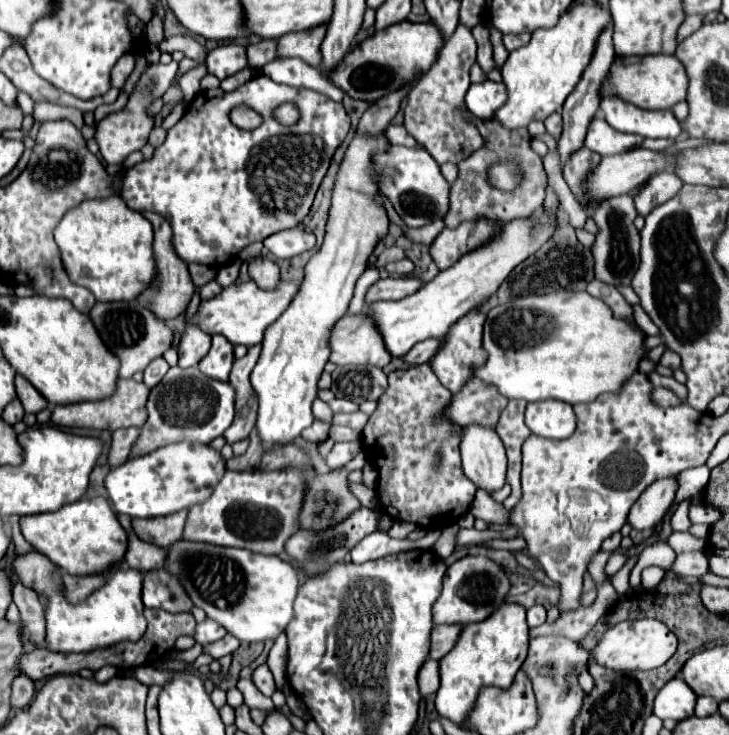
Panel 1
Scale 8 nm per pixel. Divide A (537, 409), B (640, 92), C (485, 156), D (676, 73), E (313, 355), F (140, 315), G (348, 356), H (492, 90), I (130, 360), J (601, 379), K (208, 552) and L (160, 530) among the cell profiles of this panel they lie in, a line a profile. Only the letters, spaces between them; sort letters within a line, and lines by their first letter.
A
B D
C
E
F I
G
H
J
K
L

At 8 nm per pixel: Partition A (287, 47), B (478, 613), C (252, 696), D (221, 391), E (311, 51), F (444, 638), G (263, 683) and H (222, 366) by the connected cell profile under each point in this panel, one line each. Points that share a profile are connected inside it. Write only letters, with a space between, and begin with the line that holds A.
A E
B
C
D
F
G
H

